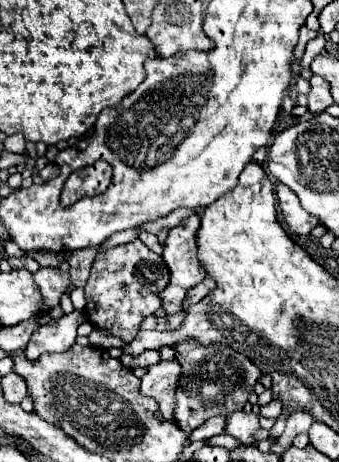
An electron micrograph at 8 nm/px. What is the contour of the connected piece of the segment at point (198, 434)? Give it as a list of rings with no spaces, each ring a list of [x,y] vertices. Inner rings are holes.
[[[213,416],[209,420],[205,420],[205,424],[201,424],[201,428],[195,428],[191,434],[189,434],[189,442],[195,442],[195,440],[207,440],[211,436],[217,436],[223,432],[223,424],[225,424],[225,418],[223,416]]]

